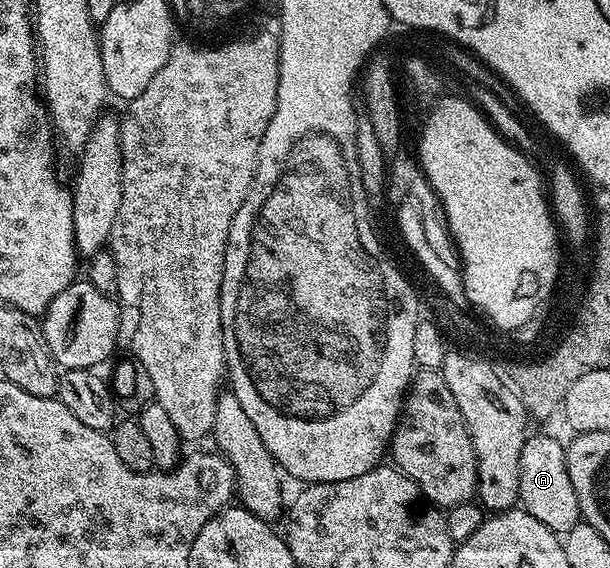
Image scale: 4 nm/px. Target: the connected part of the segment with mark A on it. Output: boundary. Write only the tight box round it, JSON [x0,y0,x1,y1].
[519,435,583,534]

